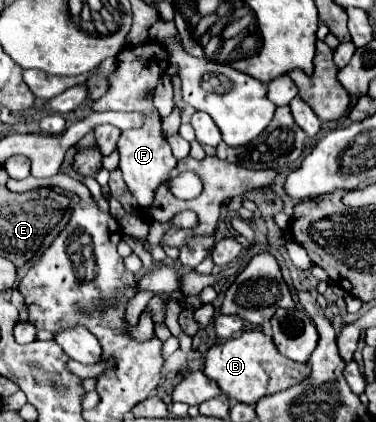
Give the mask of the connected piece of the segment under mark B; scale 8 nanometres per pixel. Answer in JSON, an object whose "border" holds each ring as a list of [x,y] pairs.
{"border":[[[246,330],[240,336],[214,344],[204,352],[204,374],[216,380],[230,400],[238,400],[242,404],[256,404],[262,396],[288,390],[308,378],[308,372],[308,364],[298,364],[282,356],[272,338],[260,330]]]}

